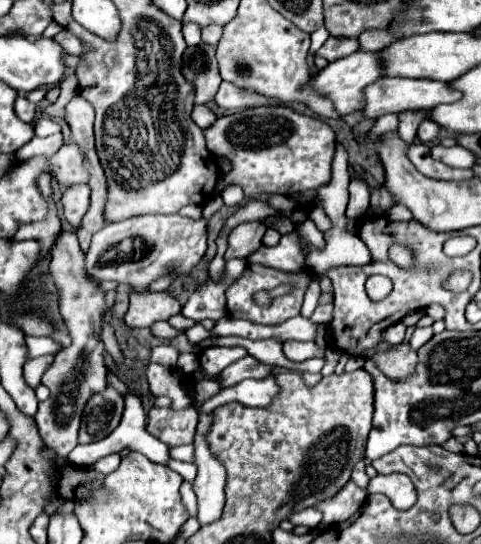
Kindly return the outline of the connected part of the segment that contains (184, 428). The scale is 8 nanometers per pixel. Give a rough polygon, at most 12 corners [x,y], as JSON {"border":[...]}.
{"border":[[151,407],[147,431],[167,447],[193,443],[197,411]]}

